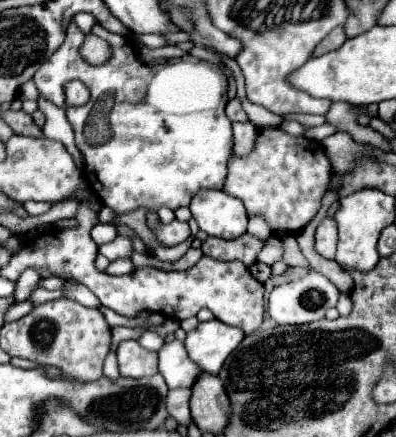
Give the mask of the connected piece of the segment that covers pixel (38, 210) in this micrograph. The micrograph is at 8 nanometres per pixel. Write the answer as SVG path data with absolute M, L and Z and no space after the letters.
M25 202L25 204L23 204L23 208L27 210L27 214L29 214L29 216L39 216L39 214L49 212L51 204L47 204L47 202Z

